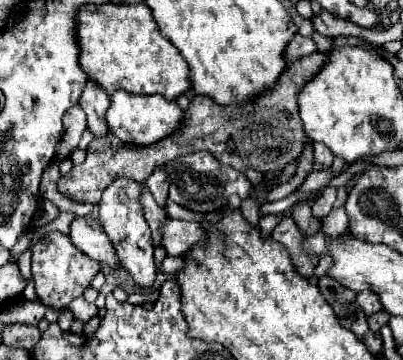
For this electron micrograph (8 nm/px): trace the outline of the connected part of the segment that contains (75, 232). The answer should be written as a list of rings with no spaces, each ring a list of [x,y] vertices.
[[[77,216],[69,224],[71,242],[83,250],[89,258],[97,262],[107,262],[109,266],[117,266],[119,258],[109,242],[107,234],[101,230],[101,224],[93,216]]]

